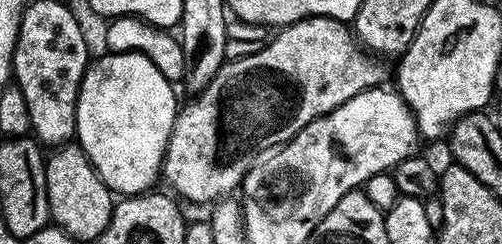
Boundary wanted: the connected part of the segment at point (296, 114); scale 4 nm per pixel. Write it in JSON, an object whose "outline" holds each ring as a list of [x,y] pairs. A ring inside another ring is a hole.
{"outline":[[[309,16],[307,20],[297,20],[275,32],[278,33],[271,38],[270,44],[269,40],[263,43],[256,54],[227,59],[206,88],[197,93],[194,101],[187,108],[185,105],[174,119],[166,157],[162,159],[162,176],[183,201],[210,206],[237,193],[242,187],[242,179],[259,157],[287,144],[317,116],[336,110],[336,106],[348,102],[348,98],[379,87],[385,81],[382,80],[386,76],[386,68],[382,65],[385,63],[363,48],[343,21],[330,16]]]}

